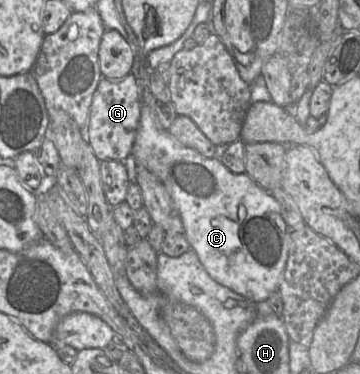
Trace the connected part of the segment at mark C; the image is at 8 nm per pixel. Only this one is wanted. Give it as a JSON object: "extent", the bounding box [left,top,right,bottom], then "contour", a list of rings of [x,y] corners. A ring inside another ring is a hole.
{"extent":[129,83,291,302],"contour":[[[147,83],[141,86],[141,115],[129,164],[137,163],[155,174],[165,185],[180,215],[184,235],[208,273],[218,284],[254,302],[268,300],[278,290],[291,245],[291,228],[287,225],[279,202],[247,173],[230,171],[217,158],[206,158],[182,145],[167,130],[161,129],[151,108],[153,94]]]}

